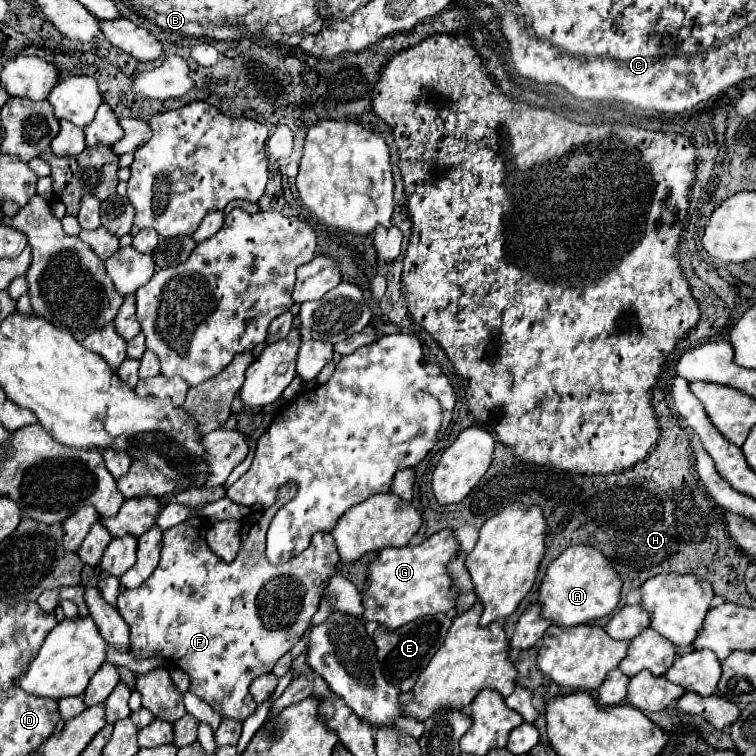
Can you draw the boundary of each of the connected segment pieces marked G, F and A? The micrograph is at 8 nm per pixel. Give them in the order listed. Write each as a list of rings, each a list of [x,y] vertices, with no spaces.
[[[443,529],[433,533],[421,545],[407,545],[401,549],[385,547],[383,551],[379,551],[377,559],[367,569],[369,587],[363,592],[363,617],[367,621],[387,625],[387,629],[395,631],[419,617],[453,611],[457,593],[453,579],[449,577],[447,563],[459,555],[459,549],[461,545],[455,539],[453,531]]]
[[[287,483],[279,489],[275,505],[243,519],[241,549],[233,563],[225,563],[207,547],[206,533],[210,523],[203,517],[183,521],[163,531],[163,549],[157,569],[141,587],[125,589],[117,601],[117,611],[131,627],[133,657],[149,659],[155,655],[169,655],[167,659],[191,677],[191,693],[209,703],[221,717],[243,721],[257,709],[257,703],[249,693],[251,681],[259,675],[271,673],[279,657],[291,651],[291,647],[305,635],[305,631],[311,627],[311,617],[319,609],[325,583],[335,575],[339,553],[331,533],[315,533],[309,549],[283,565],[271,565],[265,557],[267,527],[273,515],[287,501],[291,501],[295,493],[297,485]]]
[[[573,545],[547,567],[539,587],[539,601],[543,605],[541,617],[551,619],[561,627],[573,627],[607,617],[619,605],[621,587],[621,575],[599,549],[591,545]]]

